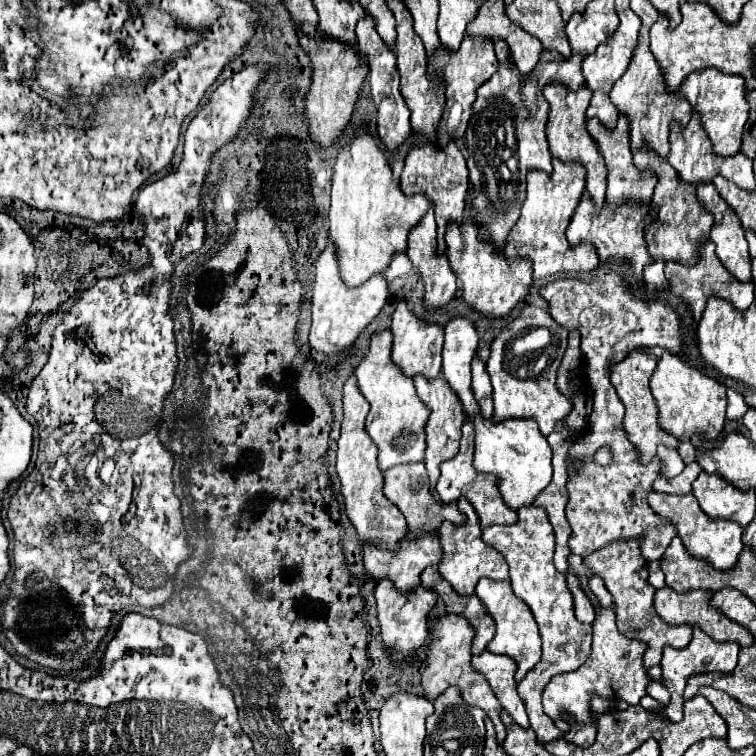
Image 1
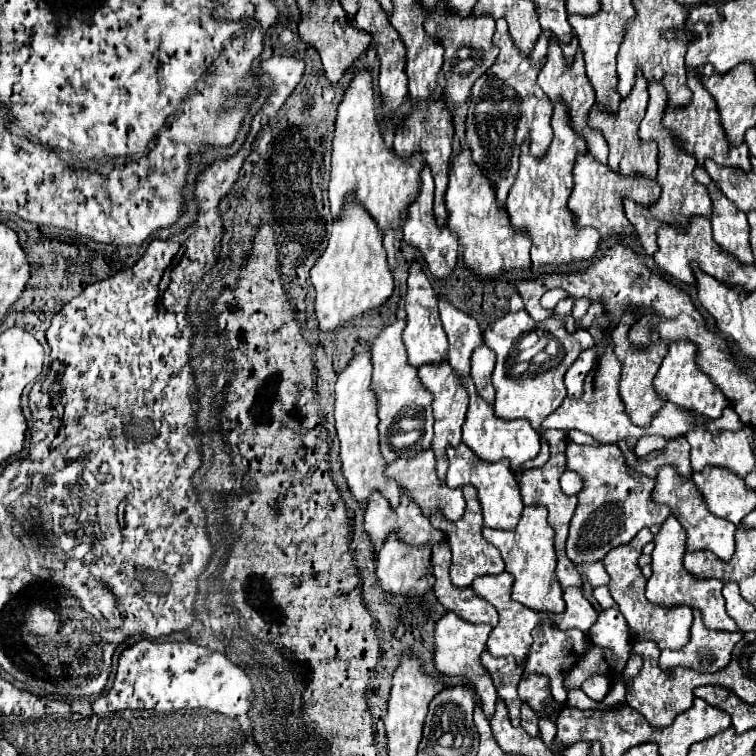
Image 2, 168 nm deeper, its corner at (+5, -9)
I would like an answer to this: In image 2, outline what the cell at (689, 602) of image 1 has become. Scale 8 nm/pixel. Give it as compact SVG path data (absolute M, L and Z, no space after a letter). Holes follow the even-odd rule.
M671 515L663 525L659 535L655 535L655 549L651 553L653 561L653 577L647 581L647 593L645 597L657 605L657 607L691 607L691 609L699 609L703 623L707 629L711 631L739 631L737 623L725 613L725 599L721 595L723 583L721 581L703 581L703 579L695 579L693 575L689 575L683 569L683 555L685 555L685 529L679 525L679 521Z

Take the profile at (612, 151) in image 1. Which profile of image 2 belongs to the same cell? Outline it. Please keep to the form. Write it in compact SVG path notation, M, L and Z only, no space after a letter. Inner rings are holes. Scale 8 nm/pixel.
M639 73L637 81L633 85L633 91L621 101L615 117L607 115L599 107L591 107L591 111L589 111L589 127L601 131L607 145L609 145L609 167L623 177L631 177L631 175L643 175L645 179L657 177L657 145L655 143L643 143L637 135L639 123L643 121L643 115L647 109L647 97L649 97L647 81Z

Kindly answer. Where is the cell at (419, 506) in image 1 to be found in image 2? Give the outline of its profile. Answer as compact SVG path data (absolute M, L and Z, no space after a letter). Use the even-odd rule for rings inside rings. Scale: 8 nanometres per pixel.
M431 449L425 451L423 455L415 455L413 459L397 459L395 463L387 465L385 475L389 479L395 479L397 485L401 487L401 491L405 495L409 495L425 515L431 515L433 509L439 509L447 521L457 521L465 511L465 499L461 495L461 489L449 489L445 483L439 483L435 479L437 477L435 475L435 457L433 457Z

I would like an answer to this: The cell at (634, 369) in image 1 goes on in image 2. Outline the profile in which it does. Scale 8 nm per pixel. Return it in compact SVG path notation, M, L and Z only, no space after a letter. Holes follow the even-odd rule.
M625 313L623 319L619 321L619 325L613 329L611 333L611 341L613 341L613 353L615 357L619 359L621 363L621 379L619 379L619 395L621 395L621 401L625 403L625 411L627 415L631 417L631 421L639 427L649 427L653 415L657 415L663 407L663 399L659 399L659 395L655 393L653 389L653 377L661 365L661 361L665 359L667 355L667 345L657 337L657 335L651 335L651 341L653 345L647 347L647 349L635 349L631 343L627 343L627 331L629 327L633 325L637 317L633 313Z

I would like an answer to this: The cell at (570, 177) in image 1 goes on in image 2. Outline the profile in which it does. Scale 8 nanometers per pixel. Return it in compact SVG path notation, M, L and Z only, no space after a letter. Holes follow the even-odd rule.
M557 103L551 119L553 143L543 159L533 159L527 143L521 147L521 167L515 179L515 185L509 191L507 213L511 227L523 231L531 239L531 263L533 271L547 265L571 265L589 261L599 247L599 231L595 229L577 229L573 227L573 217L567 209L567 199L573 191L573 167L579 153L583 153L585 139L579 137L567 119L567 109Z

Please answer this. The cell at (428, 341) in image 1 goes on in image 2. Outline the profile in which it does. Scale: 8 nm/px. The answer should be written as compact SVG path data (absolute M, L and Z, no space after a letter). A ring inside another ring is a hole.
M413 263L413 267L409 269L405 313L407 313L407 317L405 317L407 323L403 329L403 345L407 349L407 361L417 369L423 365L439 365L447 355L447 337L441 327L435 291L433 291L433 287L431 287L431 283L419 263Z

